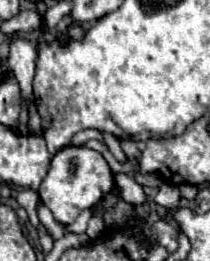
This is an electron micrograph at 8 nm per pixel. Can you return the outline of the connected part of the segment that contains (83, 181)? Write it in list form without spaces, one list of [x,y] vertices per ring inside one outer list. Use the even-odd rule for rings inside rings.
[[[64,147],[60,149],[50,163],[50,171],[44,177],[38,195],[42,203],[54,213],[54,219],[62,225],[72,223],[82,209],[94,207],[104,195],[108,195],[114,187],[114,175],[108,167],[108,163],[98,155],[98,151],[92,151],[88,147]],[[70,161],[76,161],[76,171],[70,173]]]

